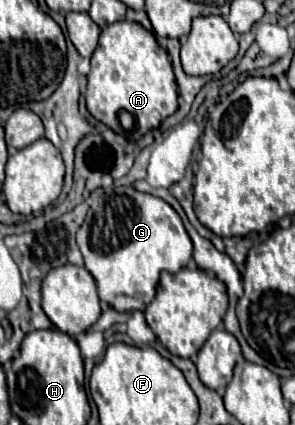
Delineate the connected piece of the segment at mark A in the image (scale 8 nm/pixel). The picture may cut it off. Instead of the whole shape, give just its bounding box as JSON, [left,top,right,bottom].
[85,21,179,141]

